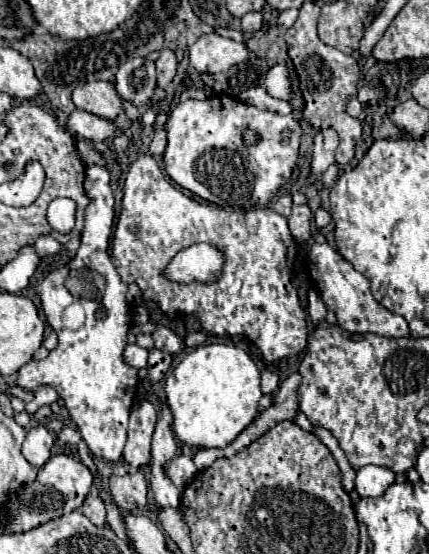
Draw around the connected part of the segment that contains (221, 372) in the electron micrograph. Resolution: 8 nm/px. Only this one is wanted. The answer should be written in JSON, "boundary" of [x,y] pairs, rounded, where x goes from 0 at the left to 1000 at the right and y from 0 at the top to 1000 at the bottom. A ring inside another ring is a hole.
{"boundary":[[[476,621],[434,646],[387,682],[387,722],[401,744],[401,776],[438,805],[522,809],[601,747],[606,671],[592,650],[550,625]]]}

